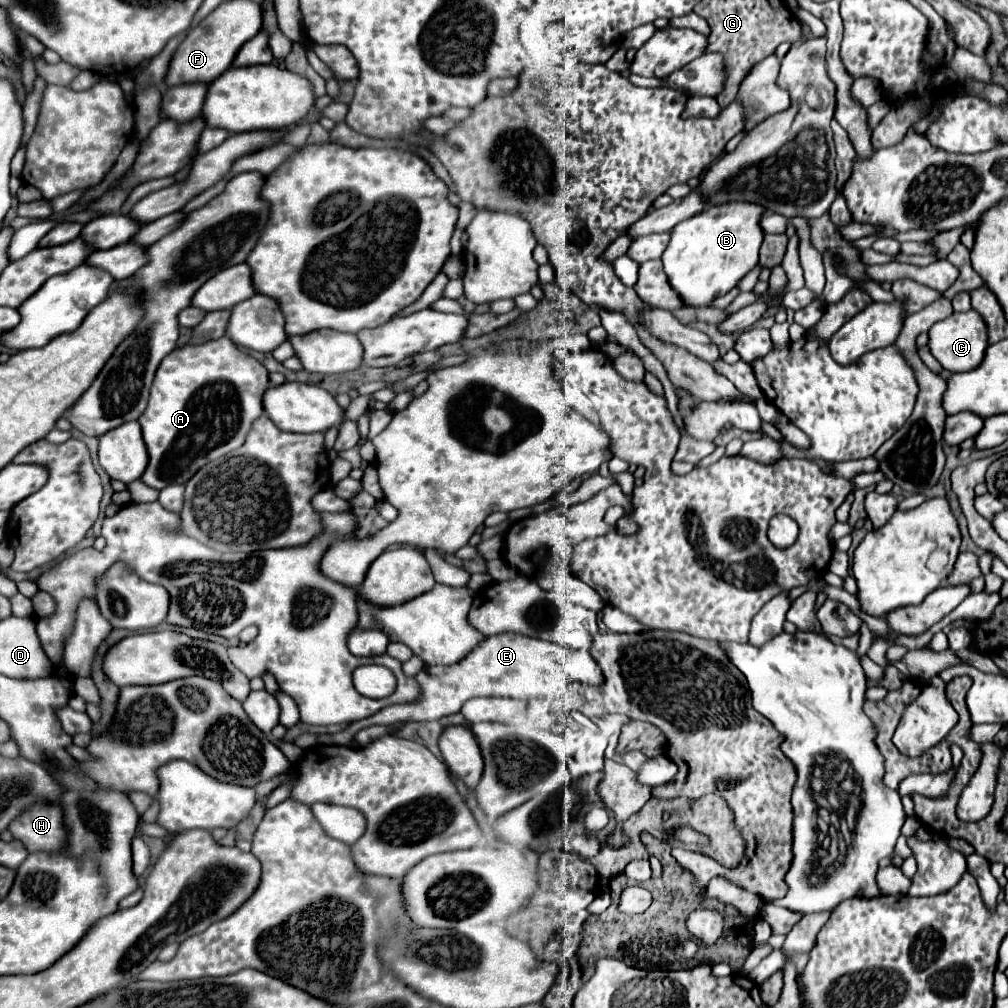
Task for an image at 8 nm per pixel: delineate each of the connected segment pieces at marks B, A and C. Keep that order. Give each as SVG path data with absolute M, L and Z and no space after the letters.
M729 202L721 206L707 208L695 216L691 216L685 222L679 222L671 232L671 242L667 250L663 252L663 270L669 278L671 288L679 292L679 298L685 306L691 308L703 308L709 306L709 302L717 296L725 296L731 288L739 284L739 280L757 264L759 260L759 246L763 240L763 232L759 228L759 216L765 212L765 208L757 204L747 202Z
M227 336L205 344L175 348L157 368L147 410L139 418L143 440L149 450L149 466L141 480L157 490L169 484L185 484L207 462L237 450L253 422L263 414L263 392L269 388L269 372L253 356L241 352Z
M975 310L953 312L949 318L937 322L929 330L929 350L937 358L943 370L949 372L967 372L981 364L987 350L987 328L985 322Z

